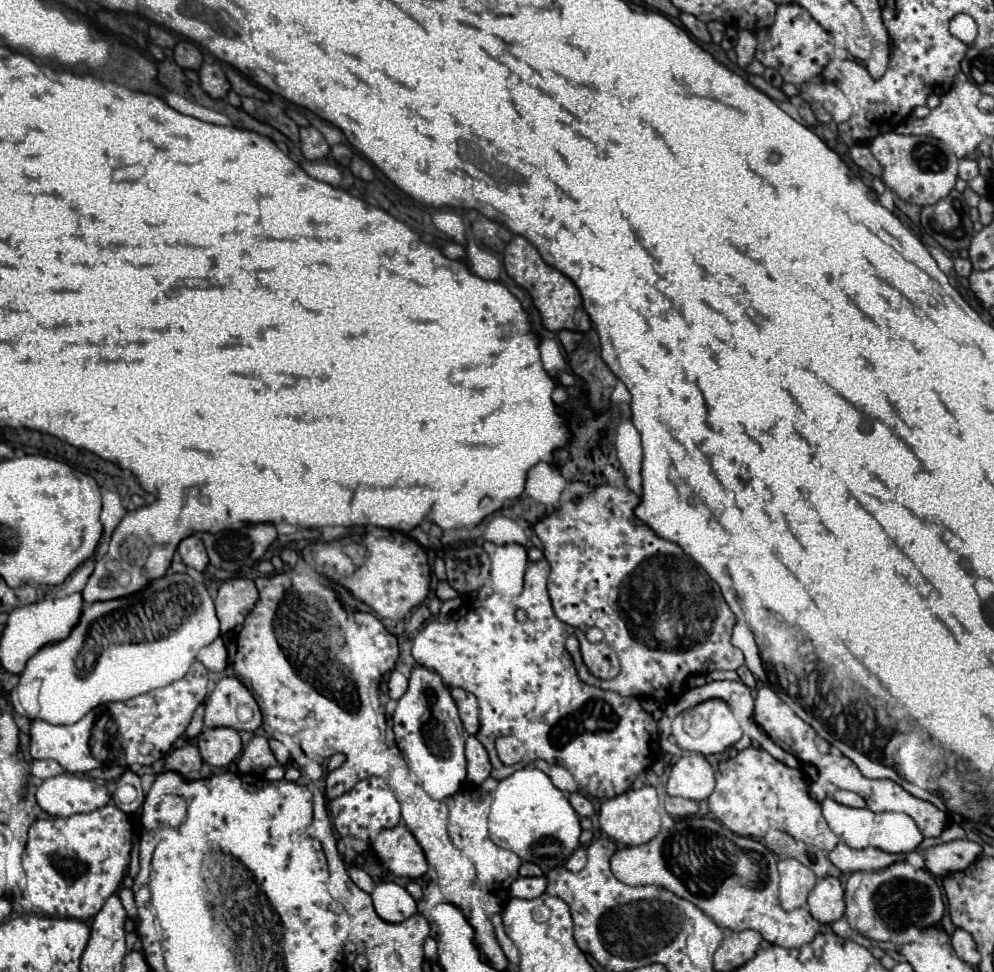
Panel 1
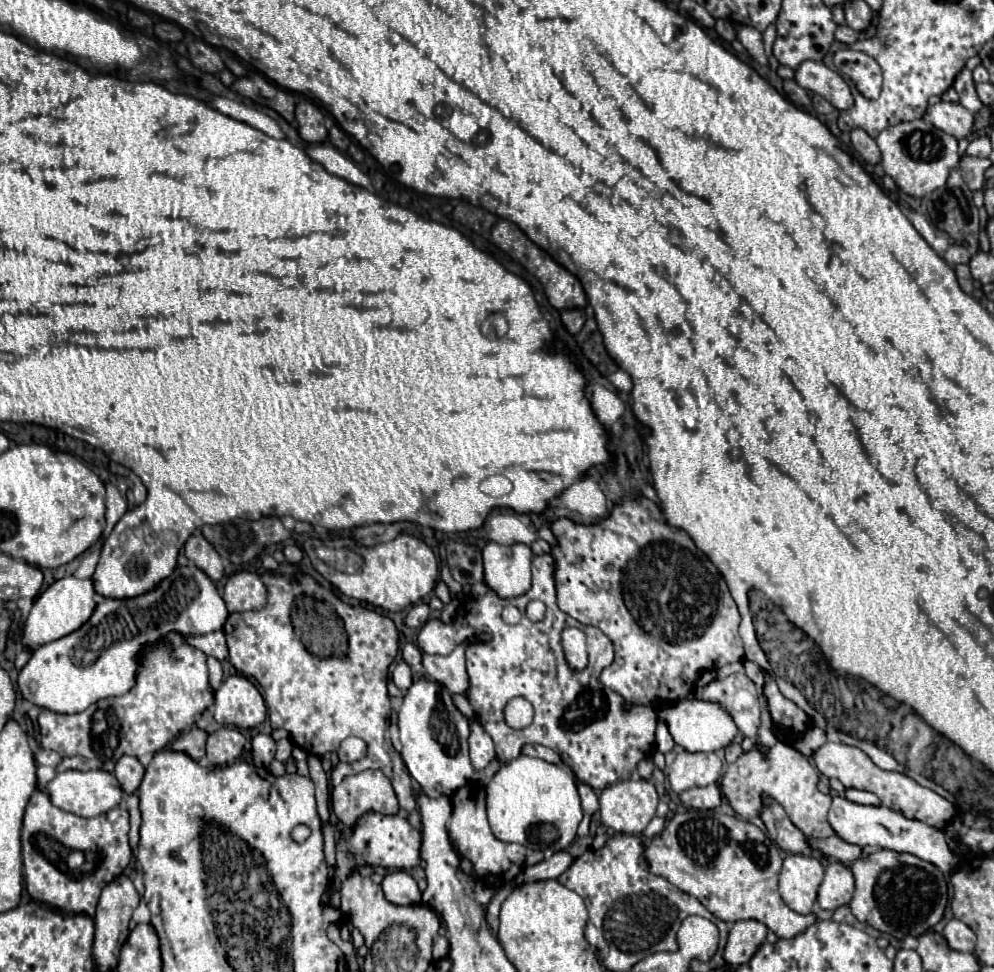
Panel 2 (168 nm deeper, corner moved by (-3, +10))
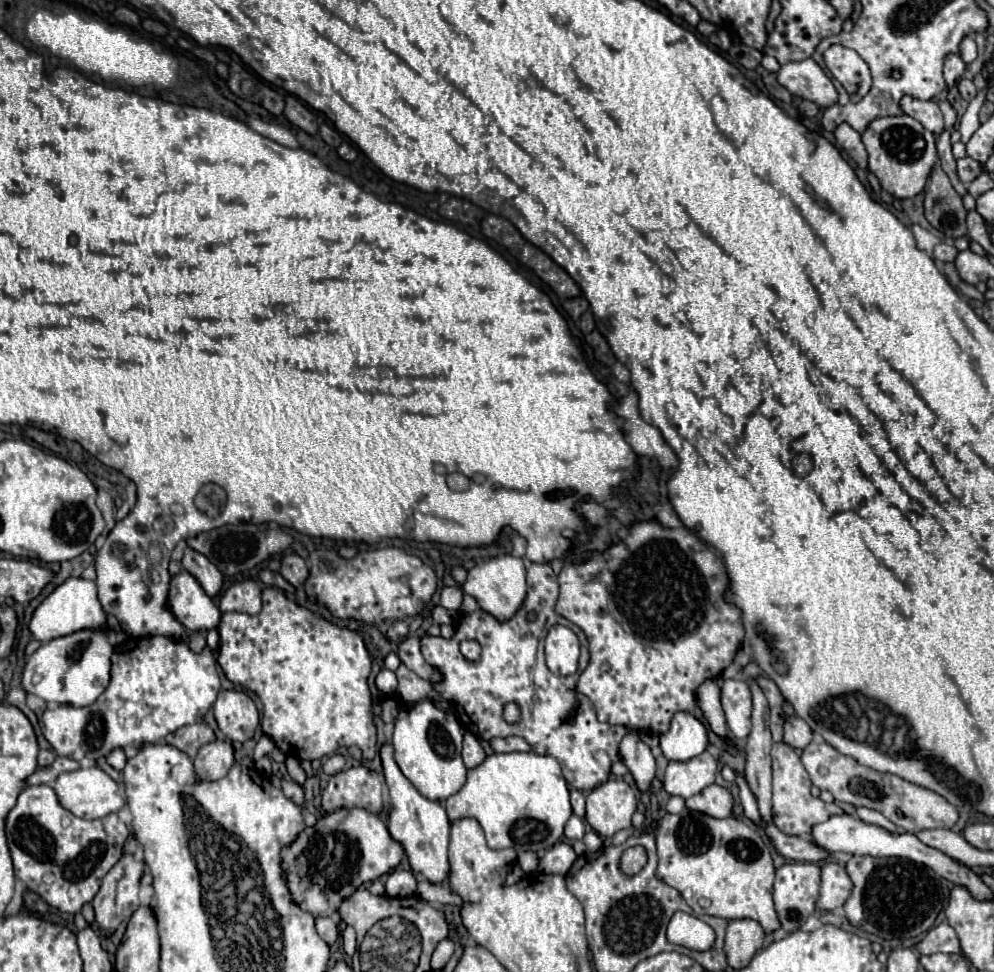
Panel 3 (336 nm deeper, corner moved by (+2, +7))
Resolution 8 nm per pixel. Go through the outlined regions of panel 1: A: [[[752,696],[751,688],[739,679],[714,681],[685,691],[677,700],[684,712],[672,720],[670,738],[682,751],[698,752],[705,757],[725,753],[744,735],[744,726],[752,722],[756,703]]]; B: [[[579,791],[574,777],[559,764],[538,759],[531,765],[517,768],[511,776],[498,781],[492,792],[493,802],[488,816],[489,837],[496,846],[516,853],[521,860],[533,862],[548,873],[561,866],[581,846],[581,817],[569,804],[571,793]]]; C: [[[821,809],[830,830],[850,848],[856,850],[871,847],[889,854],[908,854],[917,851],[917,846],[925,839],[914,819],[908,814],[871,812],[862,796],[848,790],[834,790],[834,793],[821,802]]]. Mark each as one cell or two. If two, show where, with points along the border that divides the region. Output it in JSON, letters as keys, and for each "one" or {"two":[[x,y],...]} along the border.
{"A":{"two":[[684,710],[705,699],[719,698],[727,705],[731,713],[743,726]]},"B":{"two":[[532,764],[540,769],[567,796]]},"C":{"two":[[831,795],[834,799],[845,805],[866,807]]}}

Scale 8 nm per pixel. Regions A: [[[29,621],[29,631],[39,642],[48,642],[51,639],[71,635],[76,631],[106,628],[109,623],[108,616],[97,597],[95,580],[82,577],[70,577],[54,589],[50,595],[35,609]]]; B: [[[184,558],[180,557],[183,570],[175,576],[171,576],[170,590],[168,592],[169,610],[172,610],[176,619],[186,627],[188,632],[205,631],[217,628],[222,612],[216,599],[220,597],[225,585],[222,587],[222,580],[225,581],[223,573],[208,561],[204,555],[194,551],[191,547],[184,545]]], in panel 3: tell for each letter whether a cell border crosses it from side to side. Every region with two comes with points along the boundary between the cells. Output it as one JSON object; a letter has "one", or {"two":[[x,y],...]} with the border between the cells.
{"A":"one","B":{"two":[[183,570],[209,596],[215,599]]}}

